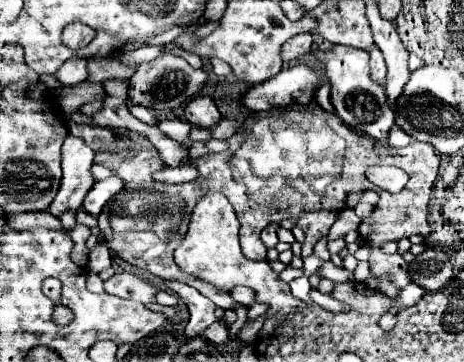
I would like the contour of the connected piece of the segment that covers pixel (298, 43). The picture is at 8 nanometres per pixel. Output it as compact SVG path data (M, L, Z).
M311 33L295 35L295 37L291 37L291 39L285 43L281 57L283 57L285 63L289 63L289 61L293 61L293 59L305 55L305 53L309 53L309 51L311 51L311 45L313 45L313 35L311 35Z

